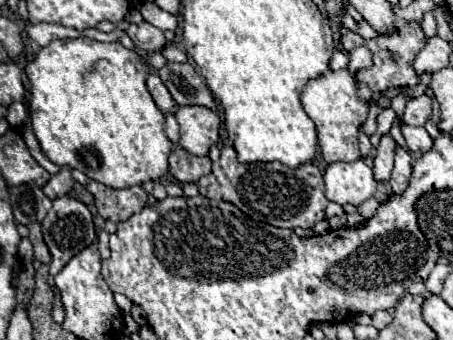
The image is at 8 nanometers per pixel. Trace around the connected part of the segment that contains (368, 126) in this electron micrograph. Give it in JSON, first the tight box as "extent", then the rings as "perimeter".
{"extent":[362,106,380,136],"perimeter":[[[370,106],[370,112],[368,112],[368,118],[362,125],[362,130],[366,136],[372,136],[376,132],[376,116],[380,112],[380,106]]]}

